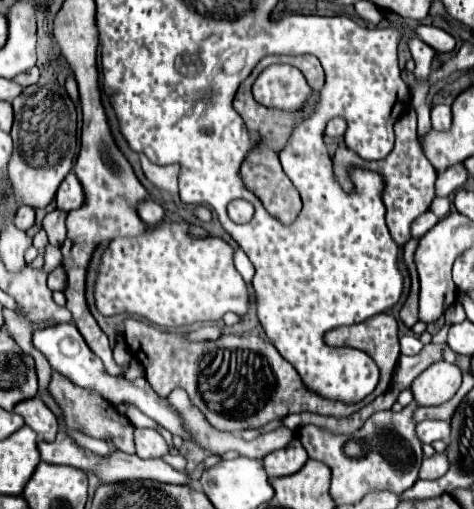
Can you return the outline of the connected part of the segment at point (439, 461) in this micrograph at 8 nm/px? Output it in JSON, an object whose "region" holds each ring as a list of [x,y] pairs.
{"region":[[[432,455],[428,459],[422,461],[422,467],[420,467],[420,473],[418,477],[420,479],[440,479],[444,473],[448,471],[448,463],[446,463],[446,455]]]}

